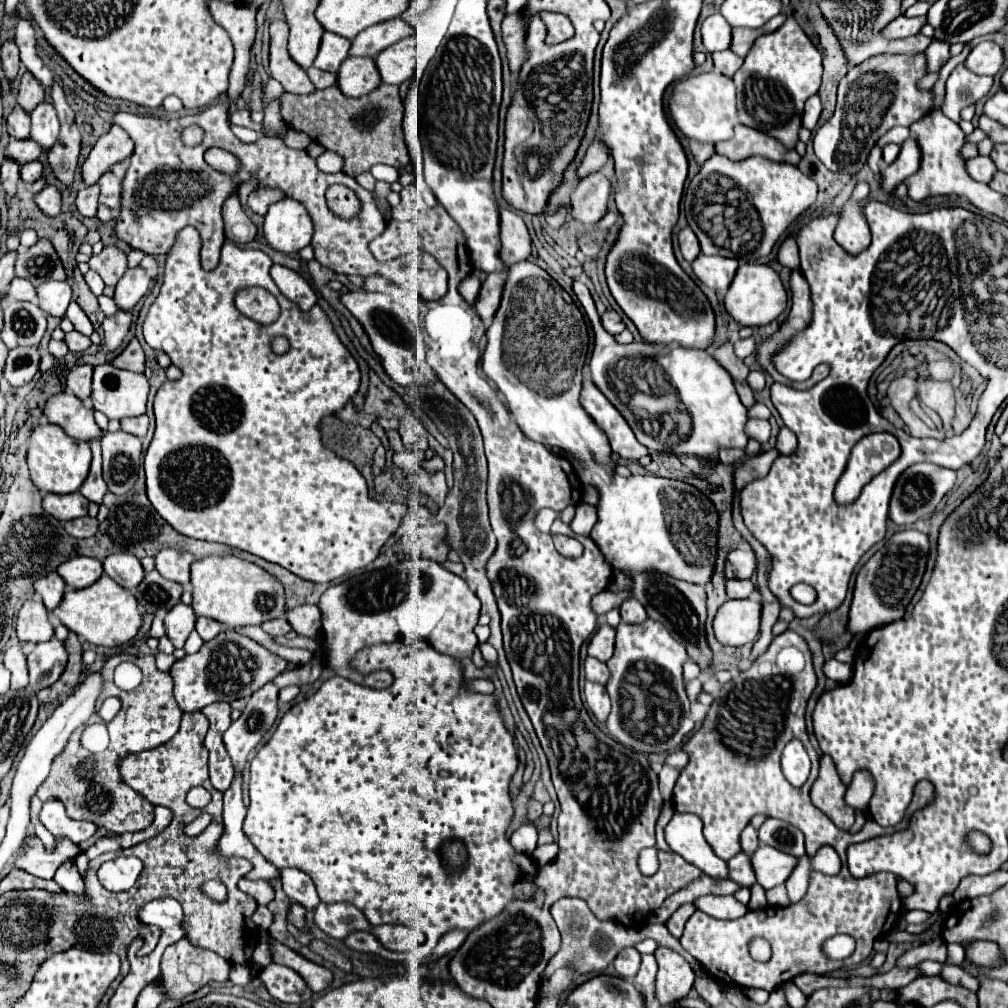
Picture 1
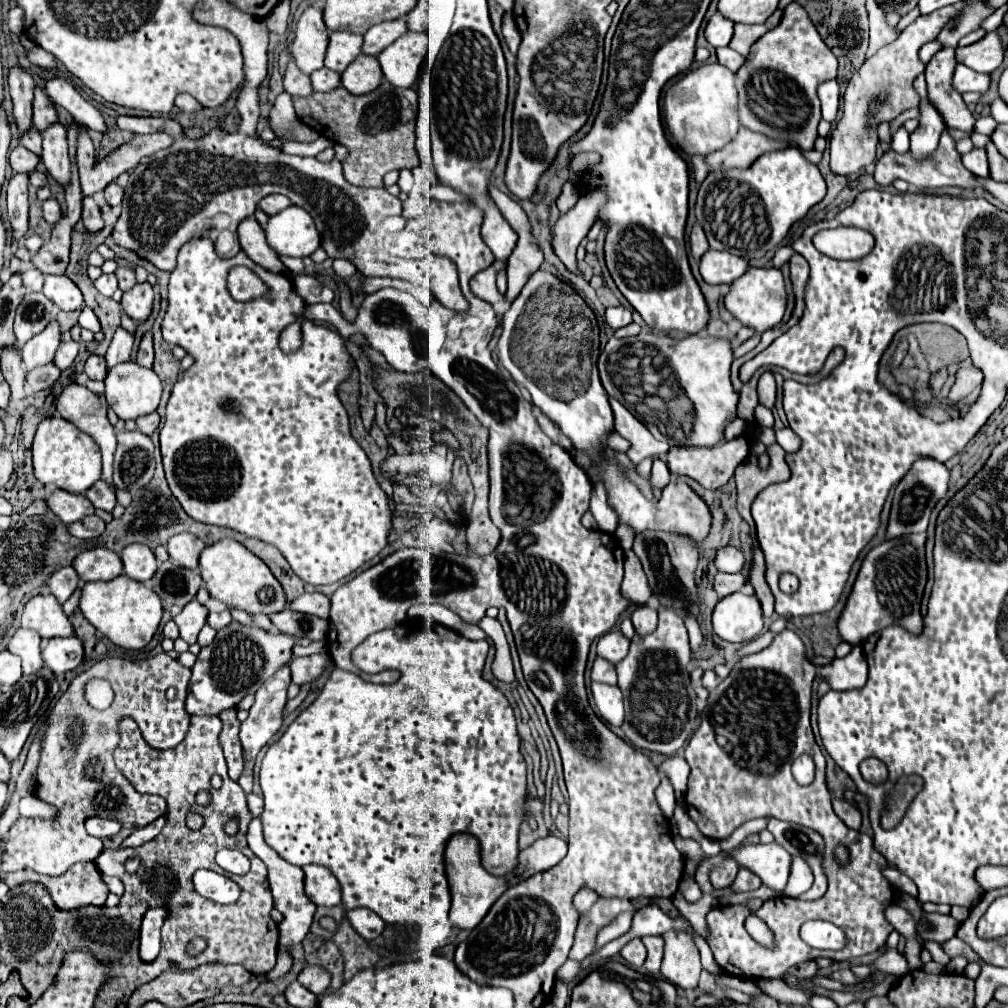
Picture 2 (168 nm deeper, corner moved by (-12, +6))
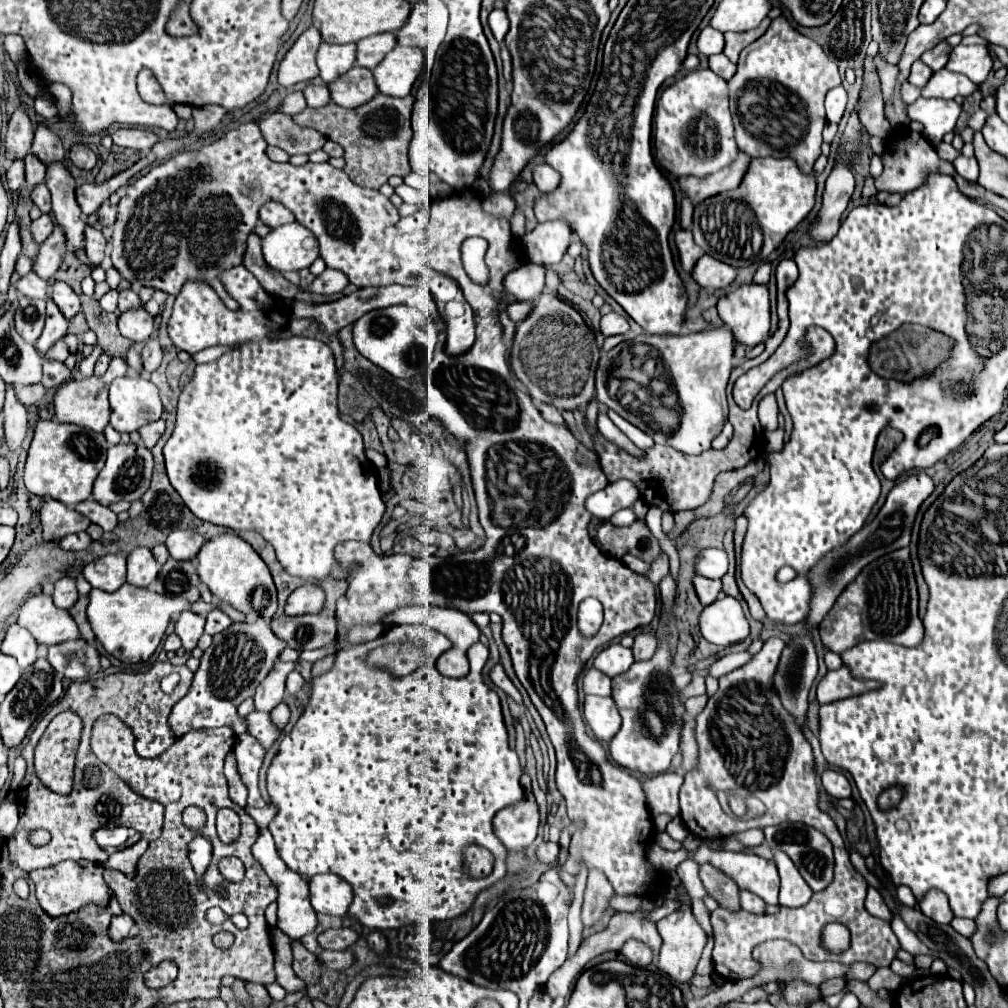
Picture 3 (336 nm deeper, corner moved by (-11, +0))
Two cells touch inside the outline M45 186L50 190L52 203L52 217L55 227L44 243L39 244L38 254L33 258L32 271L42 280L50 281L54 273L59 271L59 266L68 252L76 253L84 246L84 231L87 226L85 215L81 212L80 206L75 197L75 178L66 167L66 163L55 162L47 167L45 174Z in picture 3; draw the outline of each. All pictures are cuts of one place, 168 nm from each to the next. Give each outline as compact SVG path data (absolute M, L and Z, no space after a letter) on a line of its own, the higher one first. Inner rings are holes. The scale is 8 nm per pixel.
M55 162L47 167L45 186L51 194L53 221L64 232L67 251L76 253L84 246L87 224L86 217L76 201L75 178L68 171L65 162Z
M55 225L50 236L39 244L38 254L33 258L32 271L42 280L50 281L59 271L63 258L68 253L66 237L60 226Z

